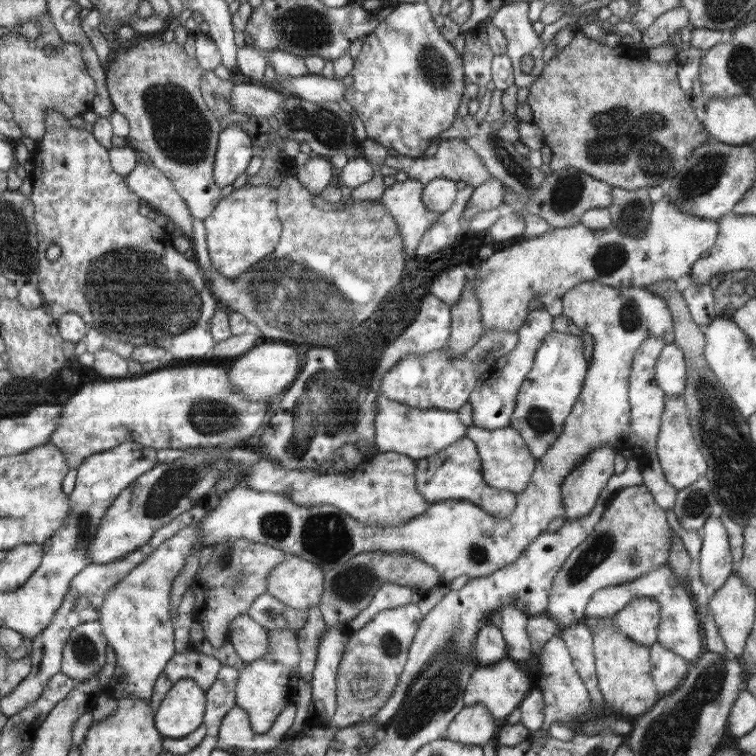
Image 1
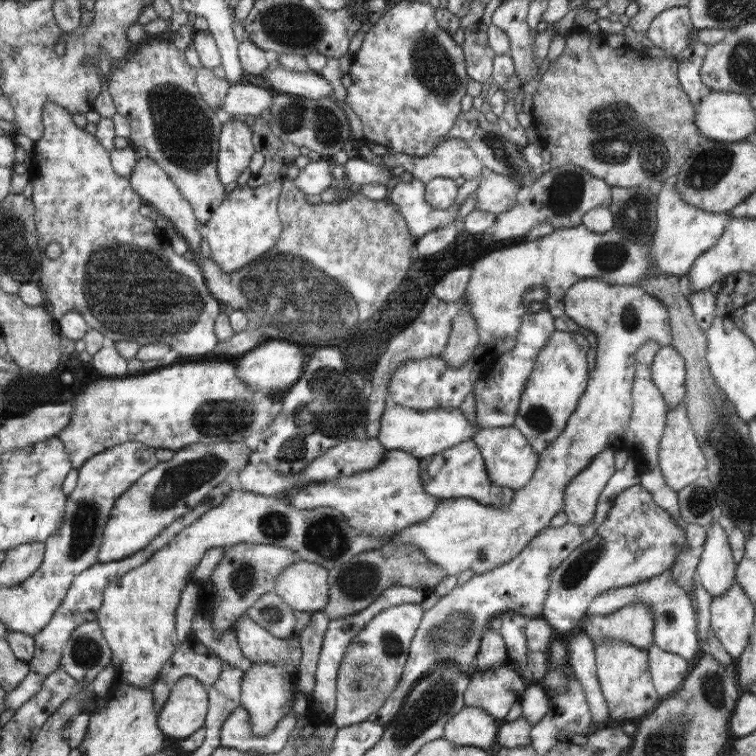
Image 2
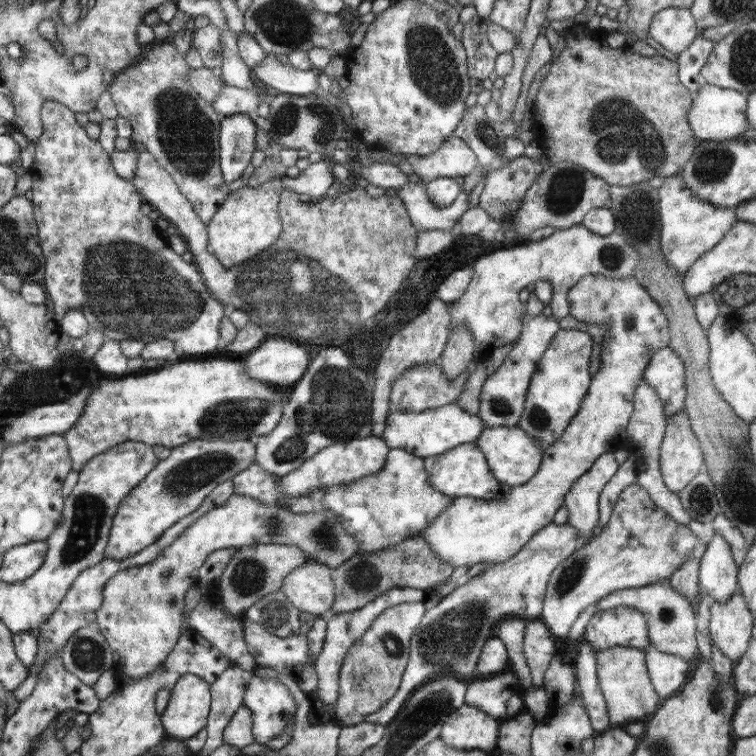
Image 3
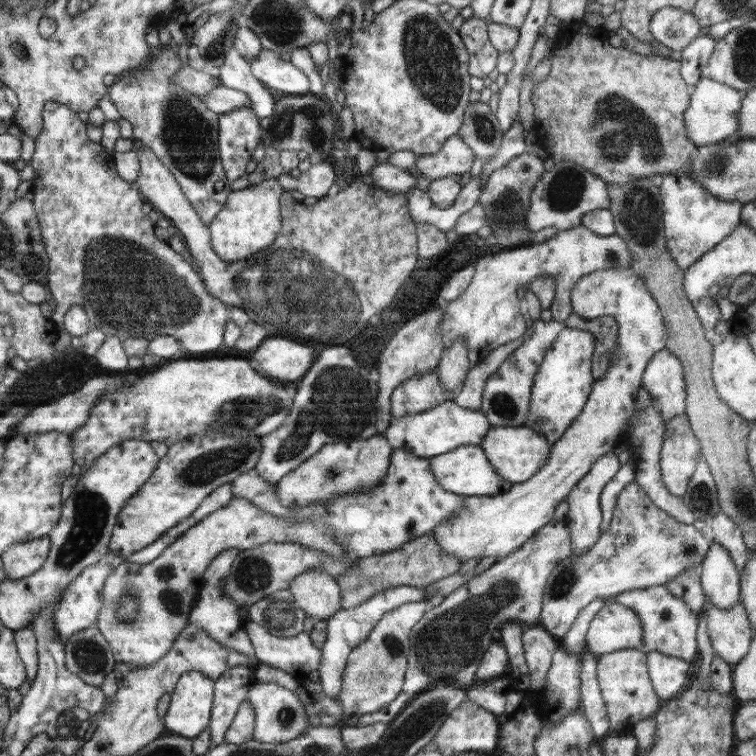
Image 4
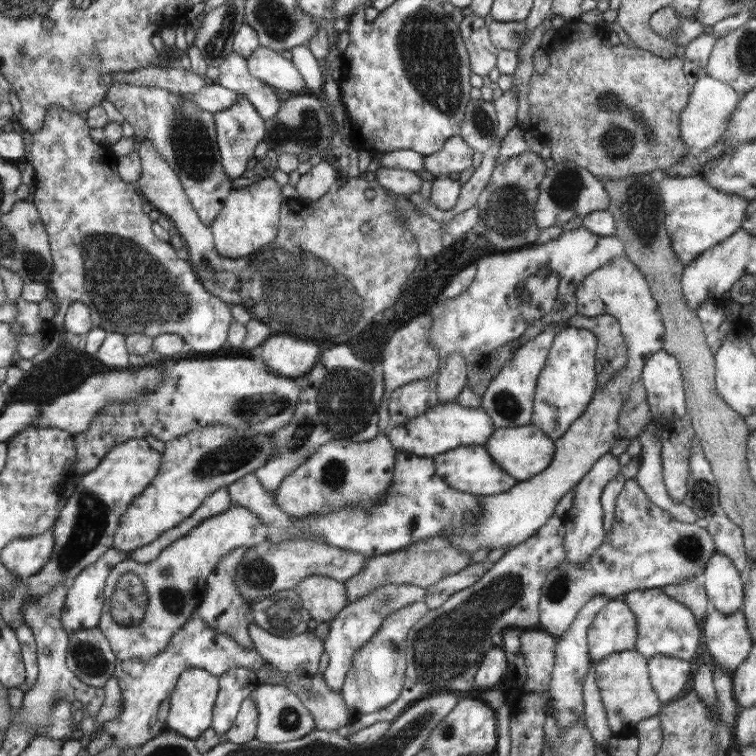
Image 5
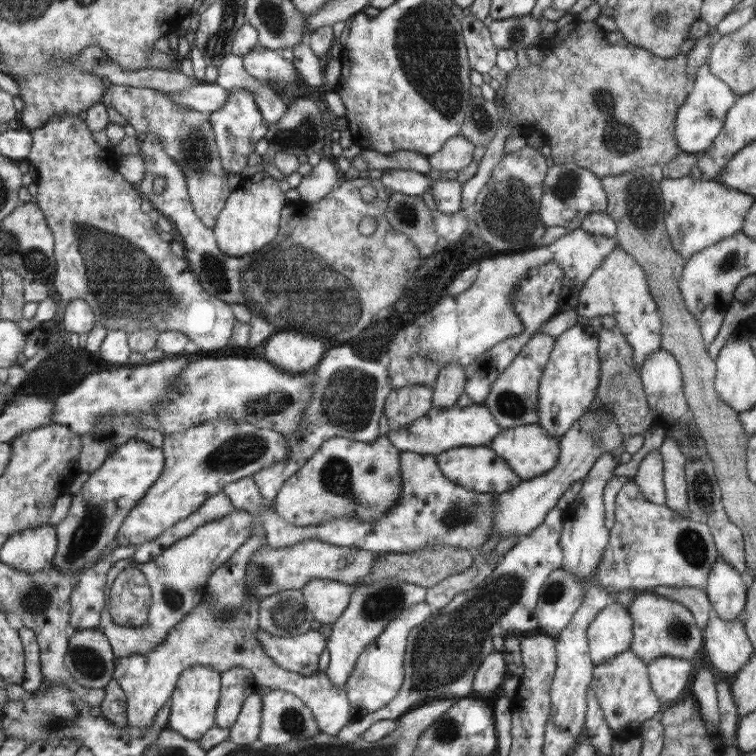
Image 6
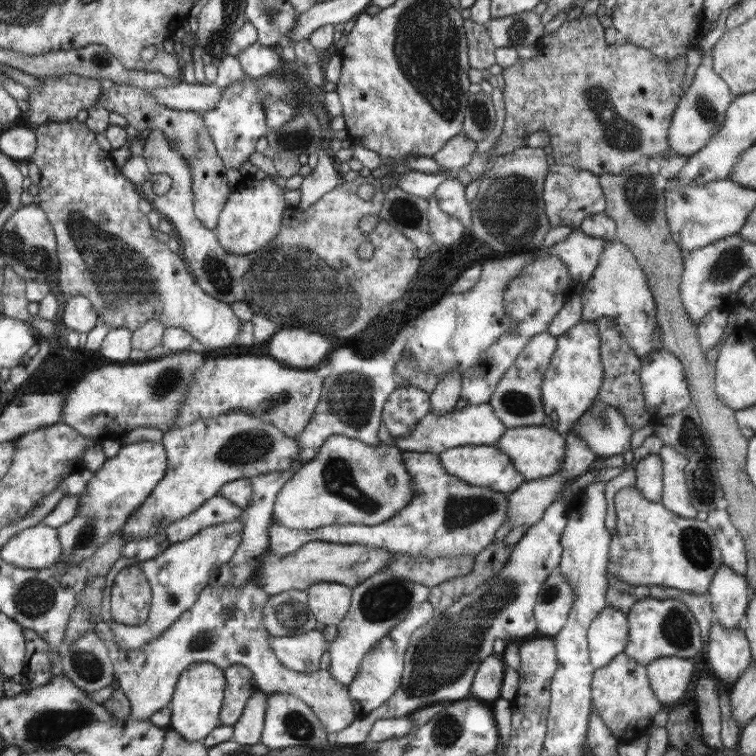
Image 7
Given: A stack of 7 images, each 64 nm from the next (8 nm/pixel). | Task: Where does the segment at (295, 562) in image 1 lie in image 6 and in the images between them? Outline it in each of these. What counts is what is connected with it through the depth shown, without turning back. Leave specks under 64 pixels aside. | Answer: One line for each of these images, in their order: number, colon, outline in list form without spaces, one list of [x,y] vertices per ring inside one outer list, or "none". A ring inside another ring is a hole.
2: [[[297,560],[277,576],[273,592],[285,600],[293,610],[323,612],[329,602],[329,570],[319,564]]]
3: [[[311,560],[283,578],[281,592],[285,592],[285,596],[301,612],[327,618],[333,612],[333,604],[337,596],[331,572],[333,568]]]
4: [[[311,568],[299,574],[287,590],[293,592],[299,608],[315,620],[327,620],[341,610],[341,586],[323,568]]]
5: [[[309,576],[301,580],[293,590],[297,590],[303,608],[307,608],[317,622],[329,624],[349,604],[345,584],[329,576]]]
6: [[[309,580],[301,588],[307,610],[313,612],[319,624],[335,624],[337,618],[347,610],[353,590],[353,586],[337,580]]]

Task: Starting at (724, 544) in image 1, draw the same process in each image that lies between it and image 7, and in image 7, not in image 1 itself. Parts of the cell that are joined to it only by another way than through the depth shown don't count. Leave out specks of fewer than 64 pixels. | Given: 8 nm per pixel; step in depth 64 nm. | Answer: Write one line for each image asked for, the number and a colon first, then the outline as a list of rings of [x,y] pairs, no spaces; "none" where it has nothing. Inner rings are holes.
2: [[[711,522],[705,534],[707,538],[697,566],[695,584],[701,584],[715,598],[725,594],[737,582],[737,562],[725,532],[717,522]]]
3: [[[717,532],[707,540],[707,550],[699,562],[701,562],[699,564],[699,584],[701,584],[703,594],[713,598],[715,602],[729,602],[731,596],[735,596],[735,592],[741,592],[741,588],[739,588],[739,566],[733,560],[733,552],[731,552],[729,544]]]
4: [[[713,542],[709,554],[703,558],[703,564],[699,568],[701,586],[711,606],[719,606],[721,610],[725,610],[743,602],[741,570],[735,566],[733,558],[725,548]]]
5: [[[715,552],[709,558],[707,568],[701,572],[701,586],[711,600],[711,608],[723,614],[739,612],[745,606],[743,572],[723,552]]]
6: [[[721,560],[713,564],[707,586],[703,588],[715,608],[715,614],[723,620],[737,620],[747,604],[747,582],[745,574],[733,568],[729,562]]]
7: [[[725,564],[719,568],[719,572],[715,572],[707,592],[713,612],[717,614],[717,622],[725,628],[741,626],[753,596],[755,590],[749,586],[749,582],[745,582],[745,576]]]

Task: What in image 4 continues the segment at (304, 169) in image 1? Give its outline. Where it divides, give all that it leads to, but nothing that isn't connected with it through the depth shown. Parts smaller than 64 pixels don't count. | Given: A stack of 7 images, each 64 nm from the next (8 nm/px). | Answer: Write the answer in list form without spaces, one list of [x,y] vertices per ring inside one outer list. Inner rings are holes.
[[[325,158],[325,162],[311,166],[307,172],[301,172],[301,176],[297,176],[297,178],[289,176],[289,172],[283,172],[277,176],[277,182],[285,190],[297,190],[299,194],[305,196],[305,200],[319,200],[319,198],[327,196],[333,180],[335,180],[335,172],[327,164],[327,158]]]

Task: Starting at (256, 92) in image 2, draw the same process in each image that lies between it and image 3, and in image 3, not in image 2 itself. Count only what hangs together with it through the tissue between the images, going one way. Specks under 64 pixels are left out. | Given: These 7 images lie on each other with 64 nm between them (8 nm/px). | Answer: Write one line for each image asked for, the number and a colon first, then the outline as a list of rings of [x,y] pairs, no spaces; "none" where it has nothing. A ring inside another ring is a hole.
3: [[[223,86],[221,92],[215,96],[211,106],[221,112],[221,116],[231,116],[231,114],[253,114],[259,106],[261,98],[257,92],[239,88],[239,86]]]

